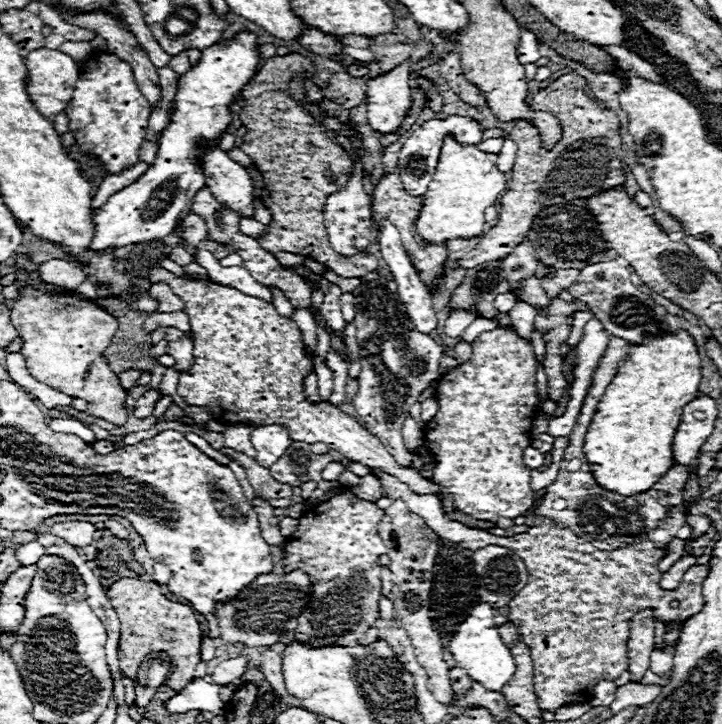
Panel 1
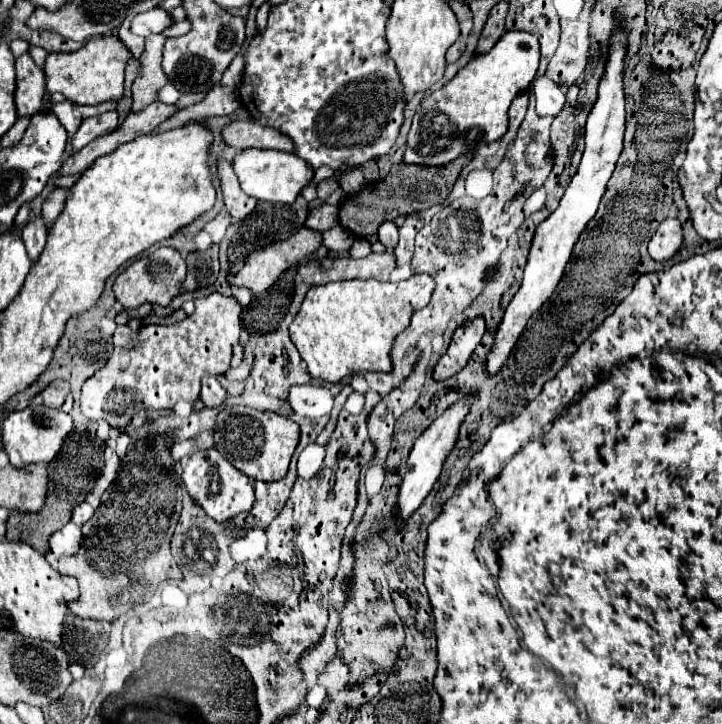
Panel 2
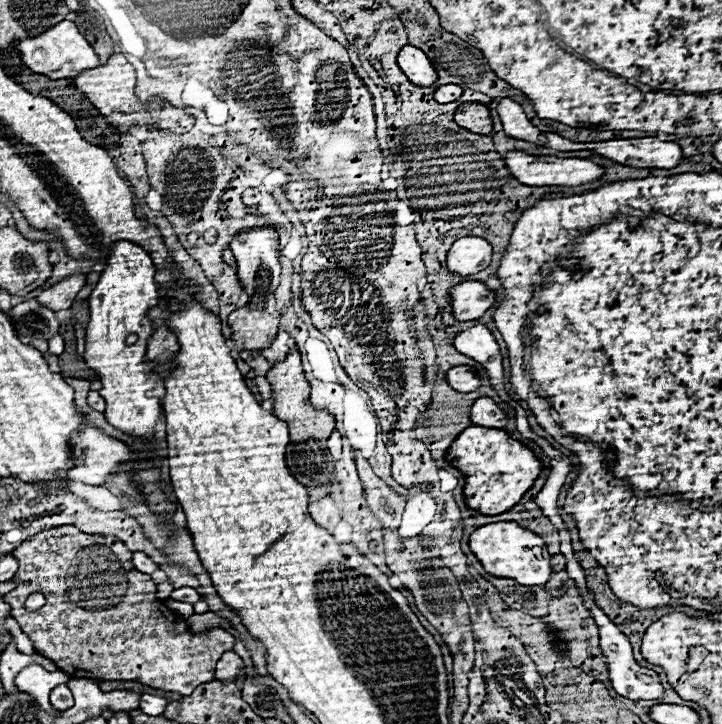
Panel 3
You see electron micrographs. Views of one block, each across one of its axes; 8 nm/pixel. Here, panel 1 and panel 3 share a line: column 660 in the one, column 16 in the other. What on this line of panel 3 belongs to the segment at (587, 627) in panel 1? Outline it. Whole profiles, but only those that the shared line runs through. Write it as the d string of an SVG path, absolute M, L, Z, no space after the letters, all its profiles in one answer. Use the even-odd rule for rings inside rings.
M58 526L24 540L12 554L20 564L16 576L22 582L4 596L12 606L12 618L16 618L22 632L34 642L36 652L56 662L56 666L72 678L90 678L98 682L138 680L152 688L190 696L196 686L214 680L216 662L222 652L234 646L234 636L222 628L212 628L206 634L192 634L186 620L154 596L156 584L148 574L132 566L132 552L120 540L114 540L114 536L86 536L74 526ZM32 592L42 592L46 604L36 612L26 612L24 602Z

